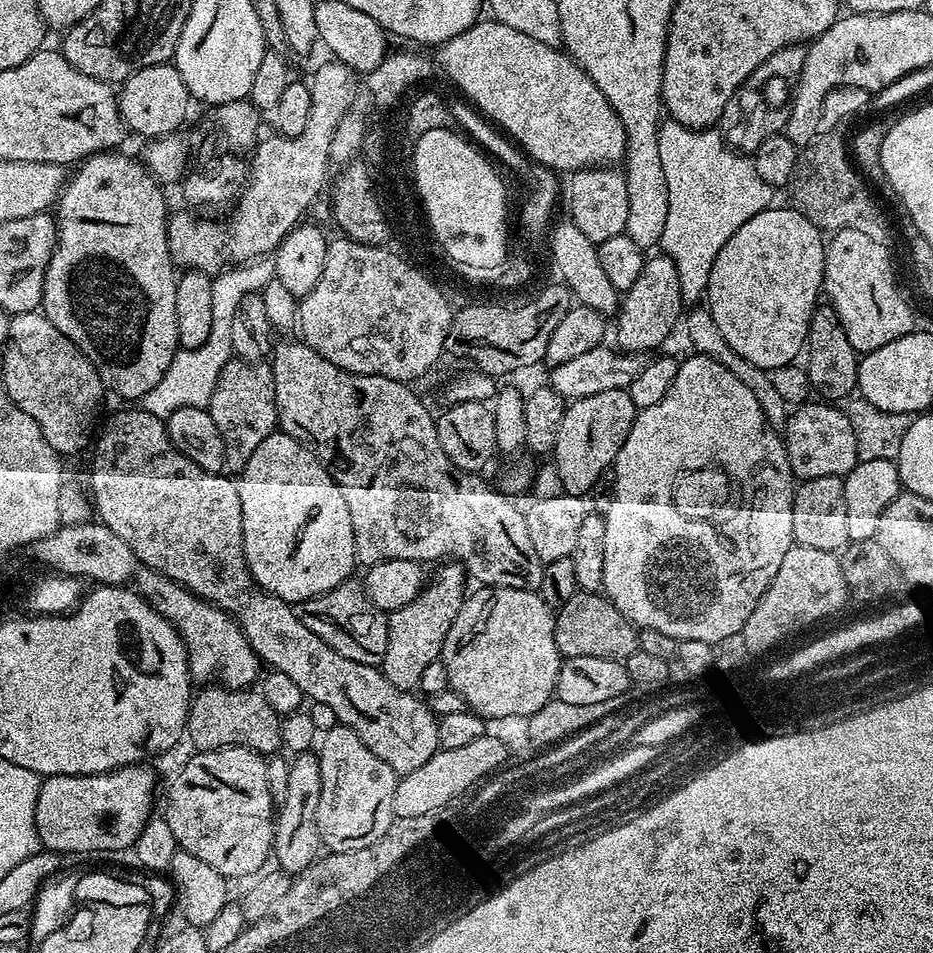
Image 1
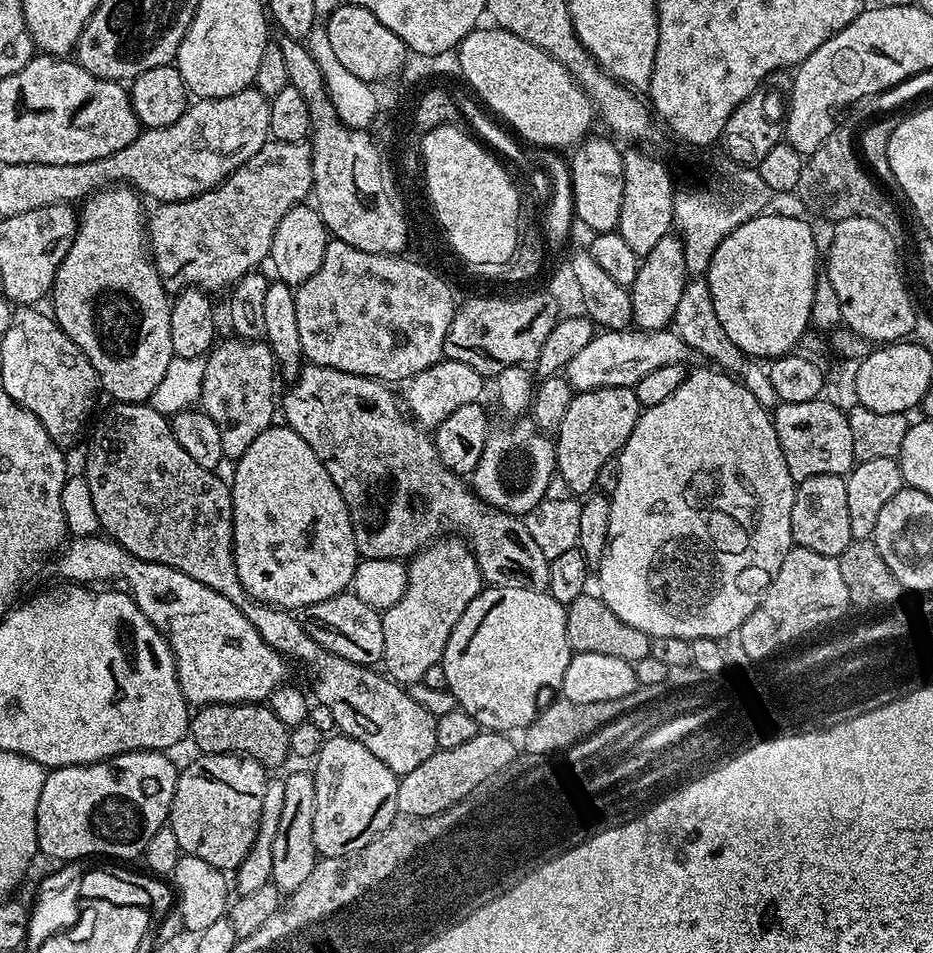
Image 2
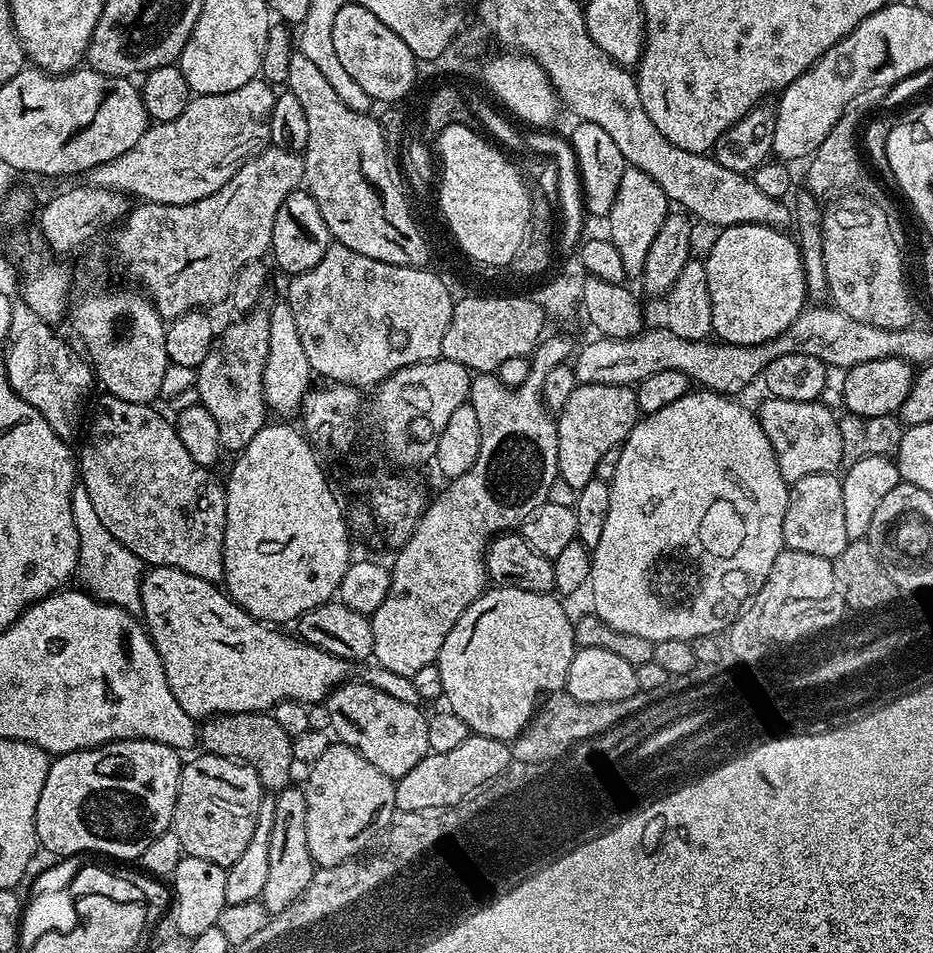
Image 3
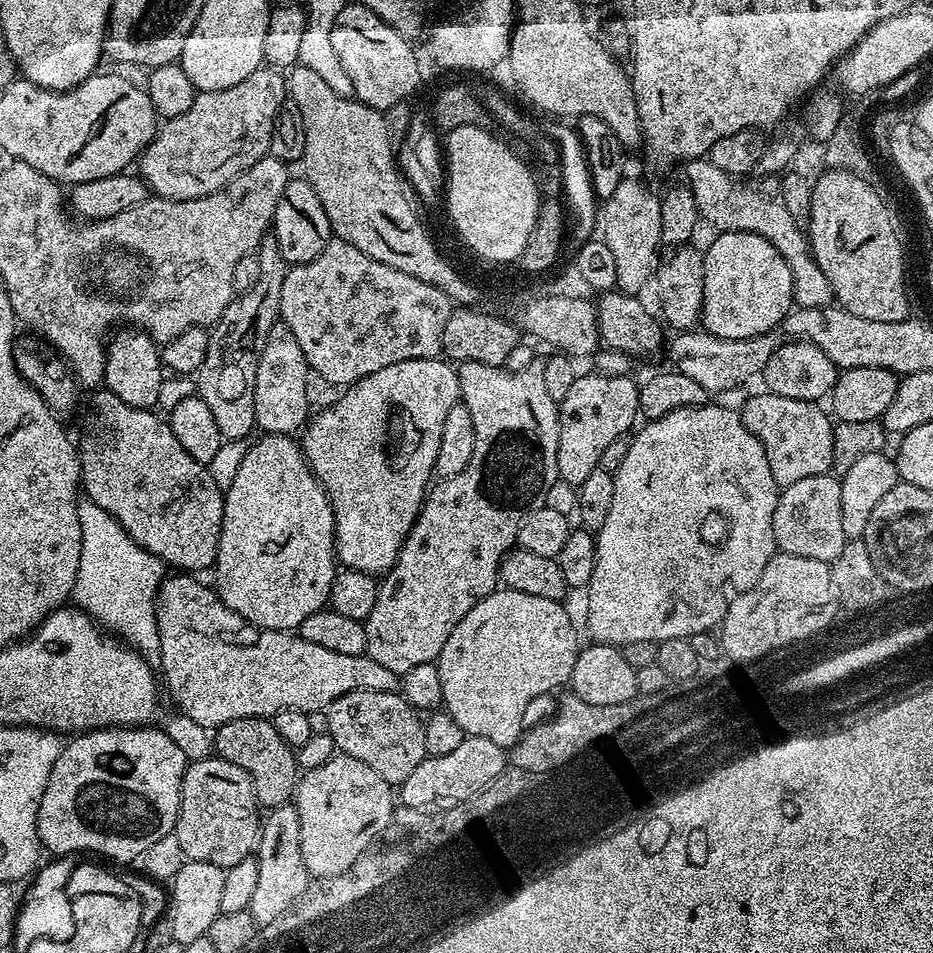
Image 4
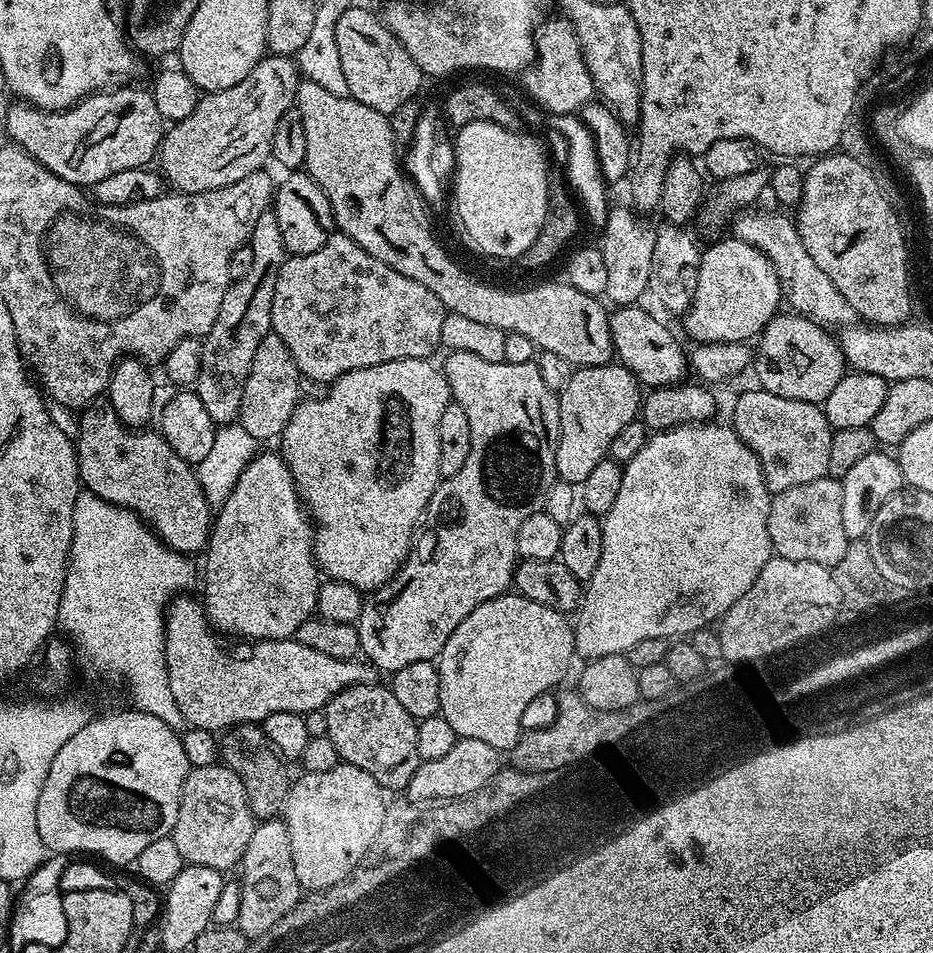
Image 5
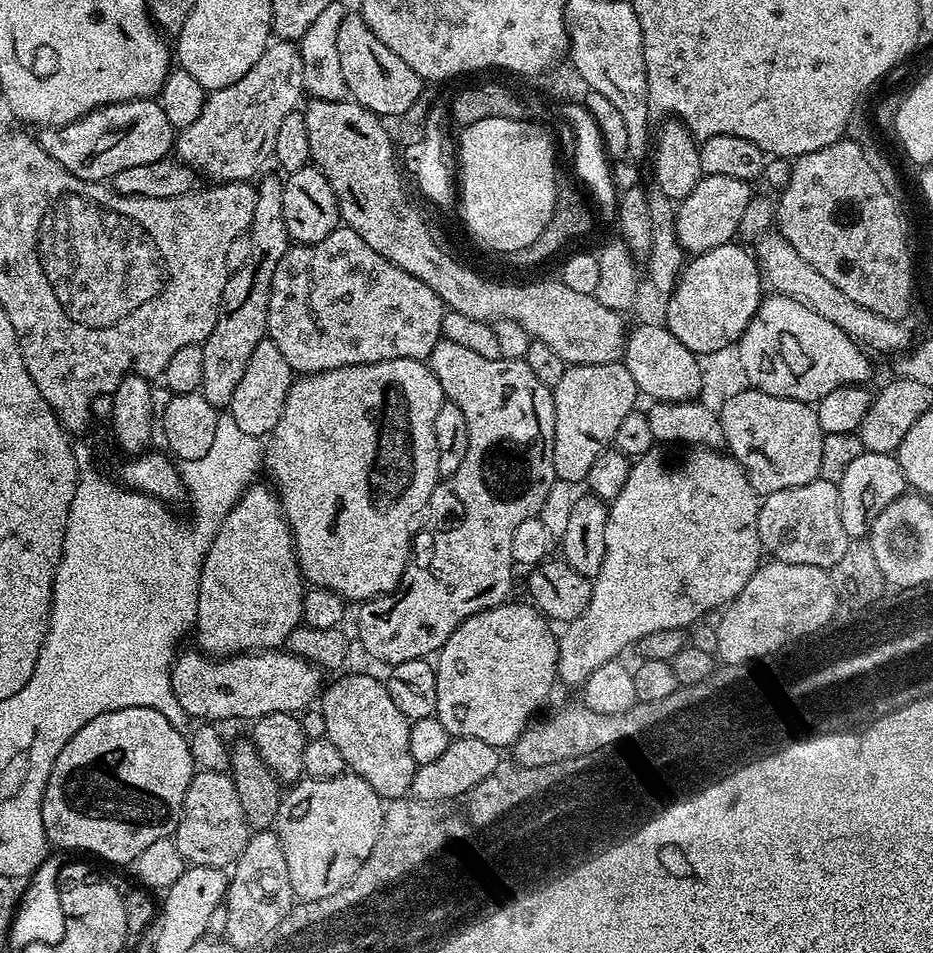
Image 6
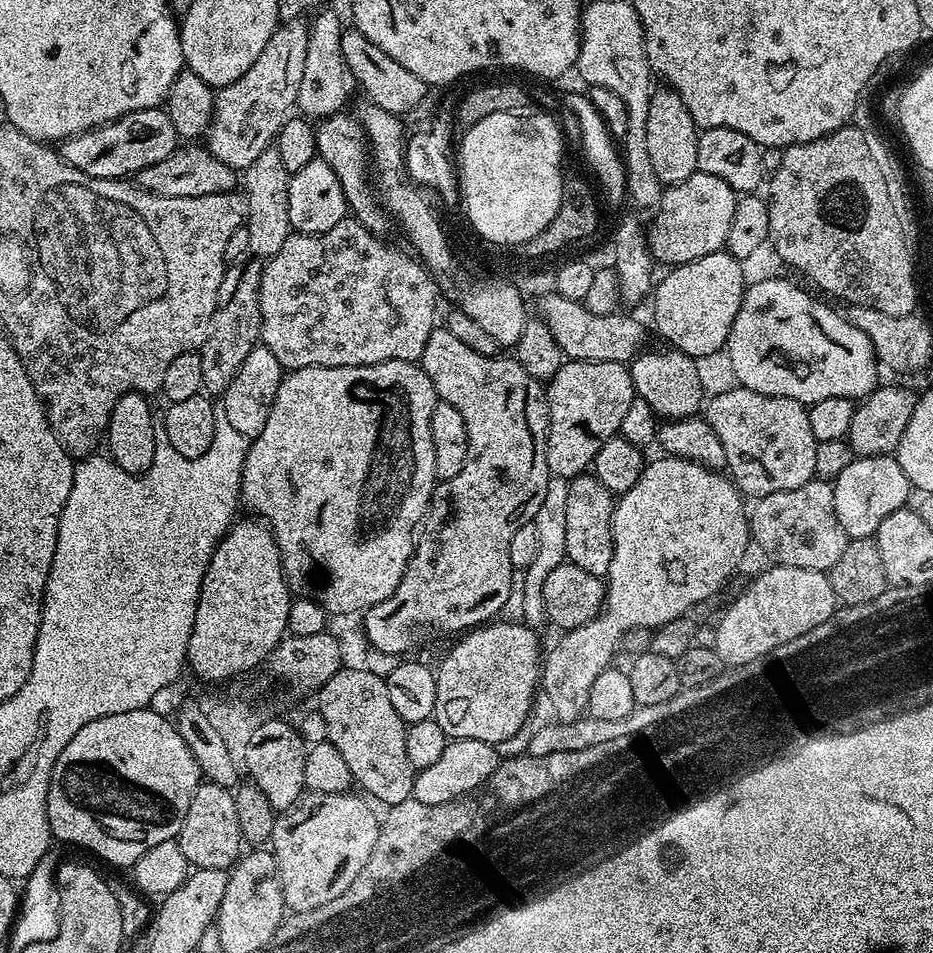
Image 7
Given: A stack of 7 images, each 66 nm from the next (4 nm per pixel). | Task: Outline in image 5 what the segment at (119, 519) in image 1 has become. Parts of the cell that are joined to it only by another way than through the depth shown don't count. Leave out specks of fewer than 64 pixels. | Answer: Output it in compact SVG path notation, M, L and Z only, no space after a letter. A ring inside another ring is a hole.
M107 402L93 403L85 407L79 416L80 433L75 433L74 443L81 485L95 496L116 504L119 508L131 508L175 552L203 553L208 547L208 536L212 532L214 508L208 503L193 465L178 458L178 454L170 450L166 438L161 436L159 431L148 432L149 430L127 428L116 416L112 405ZM383 683L350 686L338 693L322 709L326 714L326 730L341 761L366 770L380 787L389 793L407 789L414 770L420 765L417 720L394 698L391 687Z

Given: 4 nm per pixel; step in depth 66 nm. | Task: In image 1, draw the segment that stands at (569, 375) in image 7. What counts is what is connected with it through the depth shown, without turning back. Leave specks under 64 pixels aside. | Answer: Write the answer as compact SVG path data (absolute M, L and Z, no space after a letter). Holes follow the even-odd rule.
M615 388L602 390L602 394L590 394L590 398L573 400L565 407L562 426L558 426L558 442L554 459L556 459L556 476L565 493L569 496L587 497L598 478L616 462L618 450L622 450L622 442L626 442L626 434L630 434L630 426L634 422L637 409L627 390Z

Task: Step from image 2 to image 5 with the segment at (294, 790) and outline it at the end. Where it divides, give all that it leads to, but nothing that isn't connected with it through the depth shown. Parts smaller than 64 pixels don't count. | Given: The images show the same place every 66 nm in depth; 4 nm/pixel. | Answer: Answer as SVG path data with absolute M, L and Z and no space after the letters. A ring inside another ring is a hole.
M283 819L259 821L250 834L250 846L242 861L244 873L238 876L241 892L241 906L235 927L243 936L250 937L256 932L263 932L273 921L282 919L302 898L302 889L298 874L294 874L294 854L290 850L290 834Z

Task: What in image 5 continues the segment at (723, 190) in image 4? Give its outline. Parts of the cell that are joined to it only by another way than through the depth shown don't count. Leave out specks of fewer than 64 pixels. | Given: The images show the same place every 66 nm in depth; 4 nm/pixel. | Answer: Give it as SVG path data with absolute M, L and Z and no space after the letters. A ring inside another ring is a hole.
M744 210L739 213L731 221L731 235L735 239L746 242L750 246L754 246L758 250L762 250L762 254L766 254L766 258L770 258L770 262L774 266L774 270L780 279L780 291L783 299L786 301L793 313L799 314L807 318L807 320L815 320L824 326L843 326L845 324L857 323L858 317L854 306L850 306L850 302L846 302L846 297L842 295L842 290L838 290L838 286L834 286L834 282L830 282L830 277L823 270L818 270L818 265L814 263L814 258L810 258L810 253L806 250L805 244L802 243L802 234L798 234L796 229L796 221L791 215L783 216L783 211L778 212L756 212L757 210Z

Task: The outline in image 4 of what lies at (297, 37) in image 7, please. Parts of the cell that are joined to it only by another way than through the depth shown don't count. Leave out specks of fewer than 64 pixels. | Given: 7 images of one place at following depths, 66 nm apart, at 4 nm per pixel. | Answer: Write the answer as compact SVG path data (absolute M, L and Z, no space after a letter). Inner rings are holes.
M267 66L254 70L254 74L250 74L250 78L242 78L242 82L238 82L238 86L230 86L226 90L214 90L213 92L197 92L194 102L190 106L190 110L186 110L186 114L182 114L178 118L164 120L159 125L155 138L149 142L148 147L138 157L138 175L157 197L165 200L189 200L190 198L202 198L206 194L214 194L218 189L226 187L234 177L242 175L247 168L254 166L254 162L258 162L263 156L269 155L268 147L274 130L274 122L277 114L279 114L281 108L285 107L285 104L285 77L277 69Z

